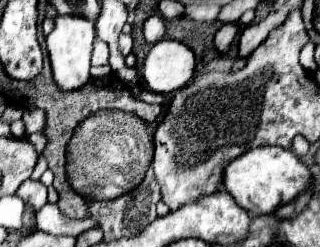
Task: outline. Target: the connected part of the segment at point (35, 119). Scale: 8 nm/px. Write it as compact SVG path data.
M39 108L27 110L27 112L23 114L23 122L25 122L27 134L43 132L43 128L45 128L45 112L43 112L43 110L39 110Z

